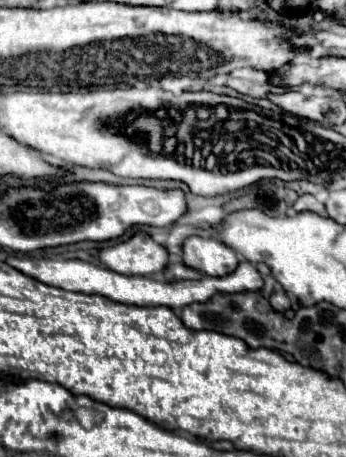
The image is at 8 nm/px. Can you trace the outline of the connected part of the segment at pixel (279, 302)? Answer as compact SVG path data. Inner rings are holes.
M276 288L276 292L270 296L270 306L274 312L280 312L280 314L290 310L290 300L282 288Z

